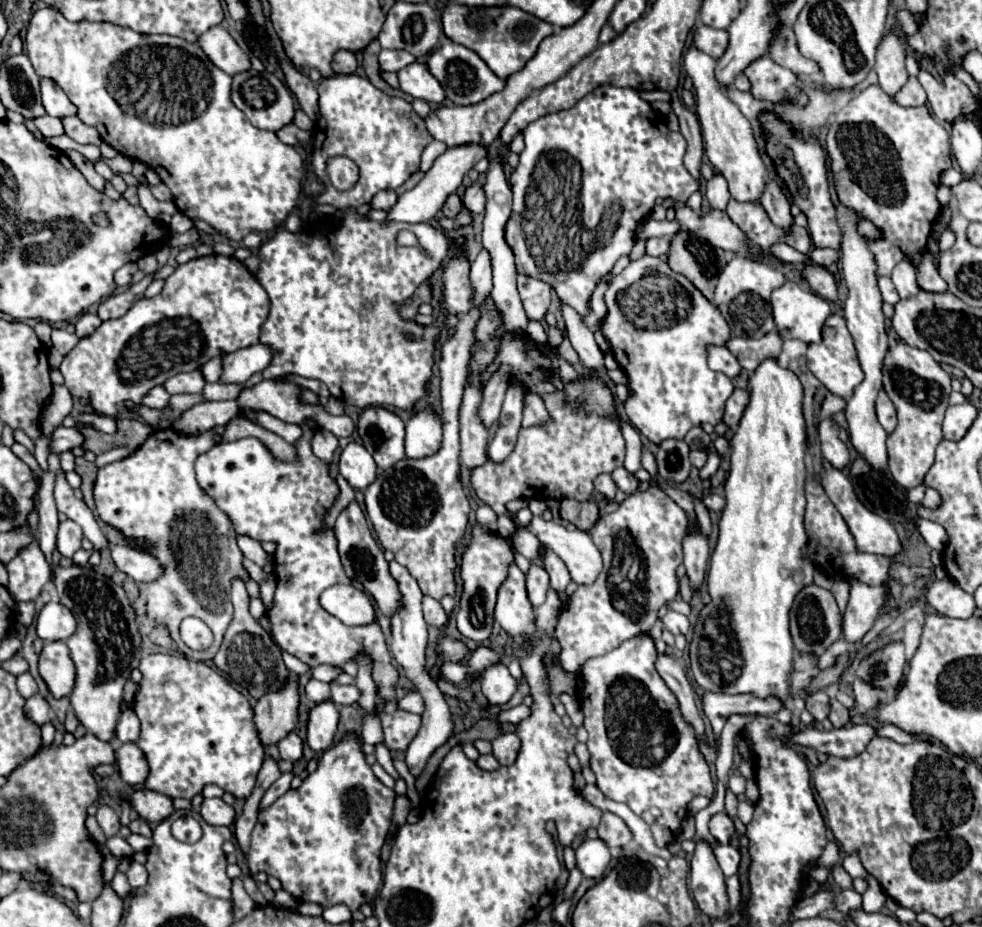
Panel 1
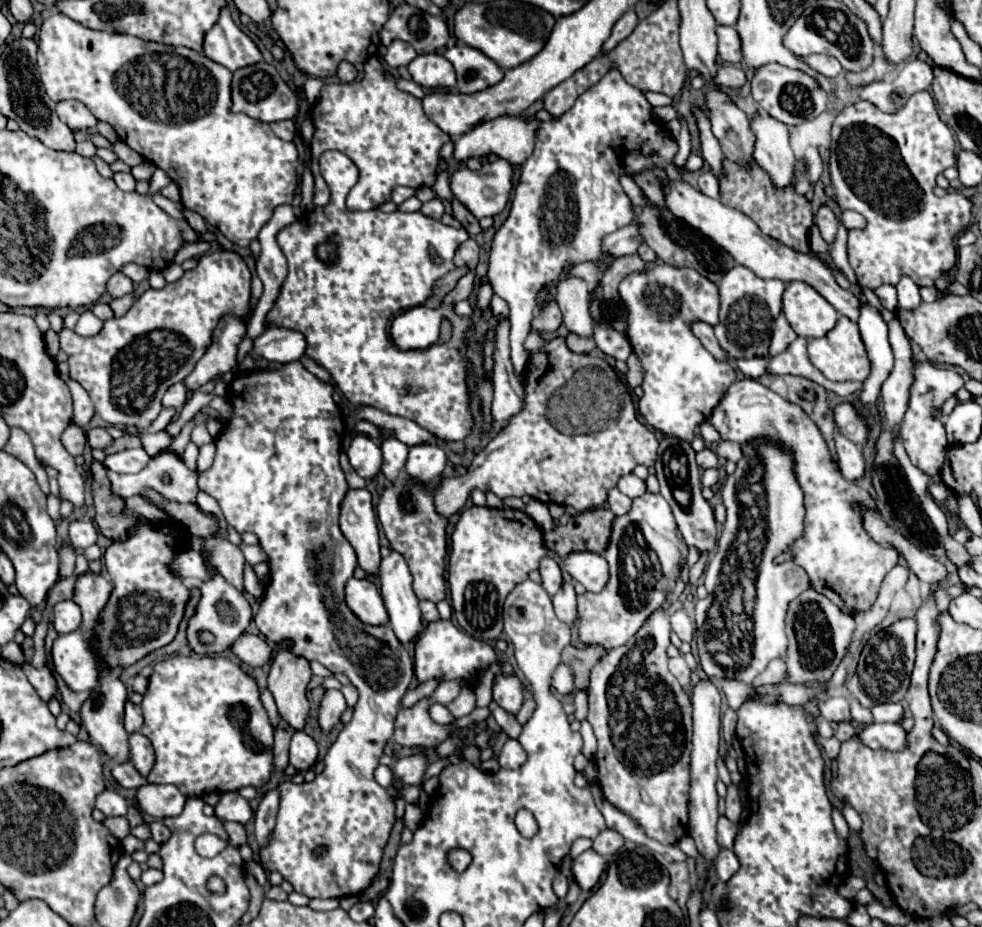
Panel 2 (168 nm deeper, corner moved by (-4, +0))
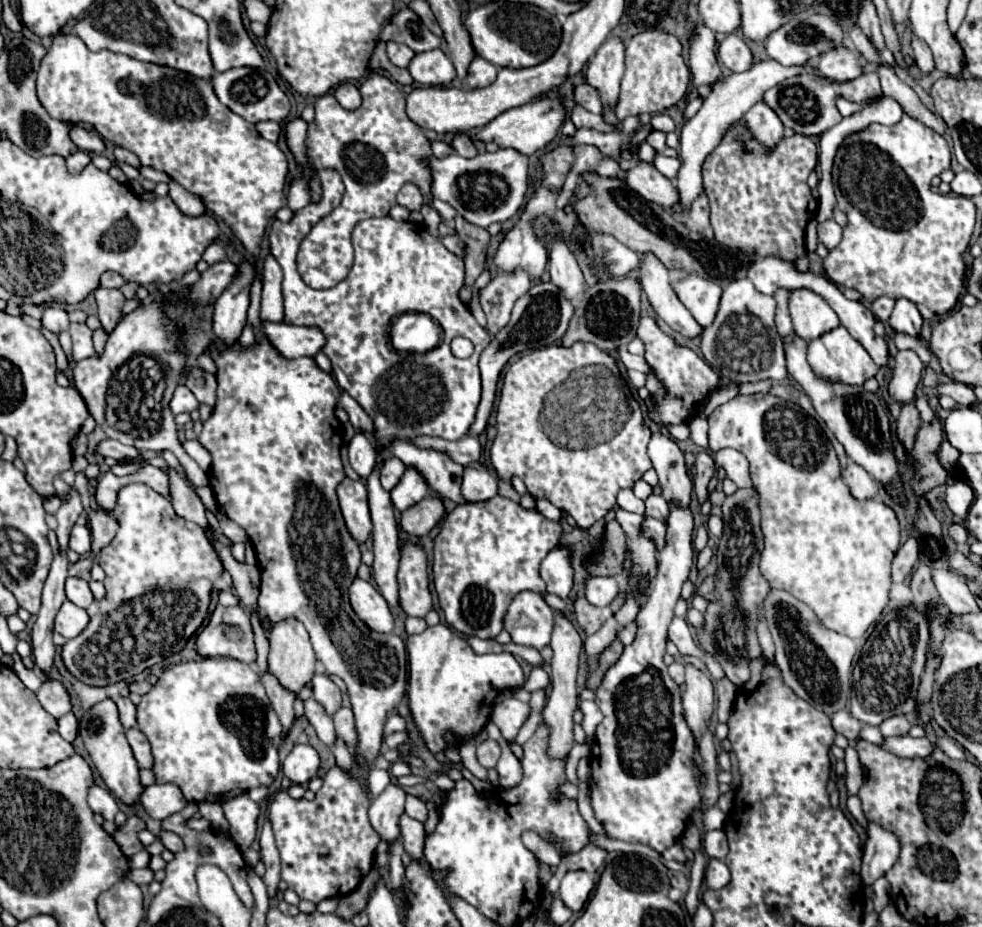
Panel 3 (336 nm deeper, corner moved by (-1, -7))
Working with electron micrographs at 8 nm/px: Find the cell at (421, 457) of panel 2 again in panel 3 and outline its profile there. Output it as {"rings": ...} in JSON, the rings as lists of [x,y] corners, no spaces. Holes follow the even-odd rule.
{"rings":[[[407,467],[401,481],[391,491],[391,501],[399,511],[405,511],[405,509],[417,505],[429,493],[431,493],[429,485],[425,483],[425,479],[421,479],[421,473],[413,471],[413,467]]]}

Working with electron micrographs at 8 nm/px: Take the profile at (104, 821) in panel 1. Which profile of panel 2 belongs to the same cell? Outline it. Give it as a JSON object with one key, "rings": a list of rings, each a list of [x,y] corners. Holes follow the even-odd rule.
{"rings":[[[104,790],[96,796],[96,808],[102,810],[106,816],[124,816],[126,800],[114,790]]]}

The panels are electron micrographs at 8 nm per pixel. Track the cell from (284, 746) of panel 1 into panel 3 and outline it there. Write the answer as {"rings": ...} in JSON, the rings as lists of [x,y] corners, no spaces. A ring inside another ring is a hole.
{"rings":[[[295,745],[283,761],[283,775],[293,783],[309,783],[319,769],[319,755],[311,745]]]}

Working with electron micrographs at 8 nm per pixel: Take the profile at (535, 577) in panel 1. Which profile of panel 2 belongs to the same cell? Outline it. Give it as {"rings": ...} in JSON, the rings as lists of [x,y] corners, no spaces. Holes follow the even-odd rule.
{"rings":[[[550,556],[542,558],[540,562],[540,574],[542,574],[542,586],[544,590],[554,596],[560,588],[562,588],[562,570],[558,566],[558,562]]]}

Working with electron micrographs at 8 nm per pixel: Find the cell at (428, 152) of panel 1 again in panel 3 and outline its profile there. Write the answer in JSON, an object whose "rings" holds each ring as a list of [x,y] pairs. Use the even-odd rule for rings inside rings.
{"rings":[[[433,199],[433,207],[437,209],[437,213],[439,213],[445,221],[451,221],[451,219],[455,217],[455,213],[457,213],[449,203],[445,203],[445,201],[441,201],[441,199]]]}

